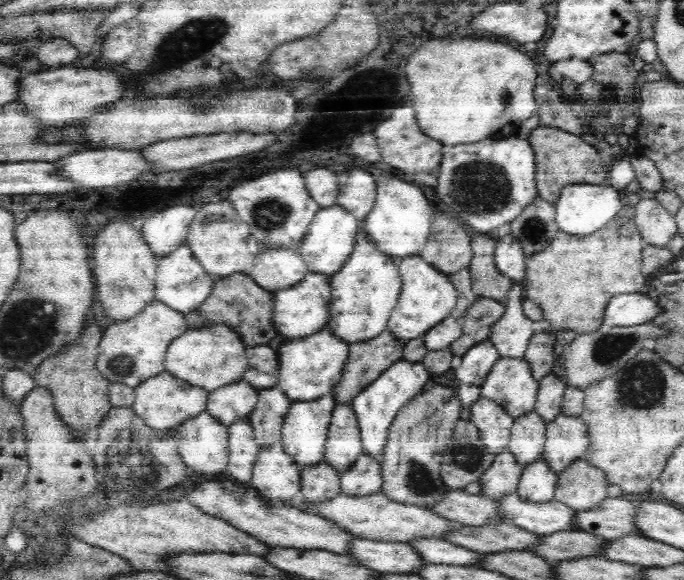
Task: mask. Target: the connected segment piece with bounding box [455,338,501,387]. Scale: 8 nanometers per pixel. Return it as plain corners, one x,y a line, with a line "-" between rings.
490,338
479,342
461,356
462,362
455,369
456,378
460,384
475,384
480,387
492,365
500,357
496,345
490,341

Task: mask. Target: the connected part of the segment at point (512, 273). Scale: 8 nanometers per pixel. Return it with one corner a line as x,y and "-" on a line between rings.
512,233
497,242
494,260
500,273
513,281
524,281
527,274
527,256
524,255
523,244

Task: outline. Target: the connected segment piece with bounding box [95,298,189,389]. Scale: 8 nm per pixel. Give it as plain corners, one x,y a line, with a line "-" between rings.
149,301
136,316
123,321
112,321
103,331
99,345
96,368
112,383
122,383
135,388
148,377
165,370
168,345
189,328
184,313
160,302

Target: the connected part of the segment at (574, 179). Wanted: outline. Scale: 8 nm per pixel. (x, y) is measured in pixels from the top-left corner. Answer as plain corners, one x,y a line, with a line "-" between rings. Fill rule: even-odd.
538,125
527,138
535,152
535,181
537,194
555,206
561,188
572,183
606,183
609,174
606,163
600,159
596,147
586,143
581,136
551,125

